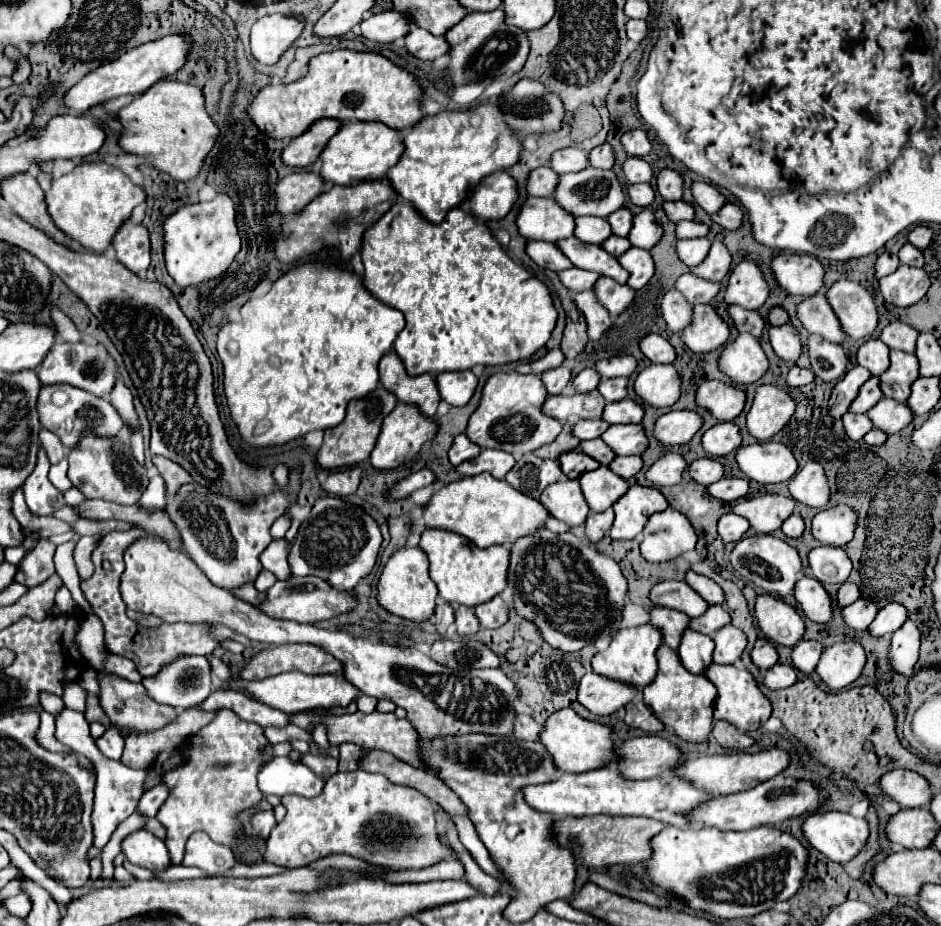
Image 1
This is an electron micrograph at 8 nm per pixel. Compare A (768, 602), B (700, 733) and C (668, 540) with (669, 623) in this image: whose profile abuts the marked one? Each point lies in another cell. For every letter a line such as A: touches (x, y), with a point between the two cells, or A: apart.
A: apart
B: touches (669, 647)
C: apart

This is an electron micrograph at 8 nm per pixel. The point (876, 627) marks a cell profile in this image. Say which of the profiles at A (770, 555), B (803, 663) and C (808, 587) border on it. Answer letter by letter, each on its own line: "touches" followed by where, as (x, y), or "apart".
A: apart
B: apart
C: apart

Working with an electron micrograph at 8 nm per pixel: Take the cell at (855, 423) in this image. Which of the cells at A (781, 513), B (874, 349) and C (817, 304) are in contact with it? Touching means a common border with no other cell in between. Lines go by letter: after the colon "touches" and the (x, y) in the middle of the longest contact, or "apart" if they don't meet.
A: apart
B: apart
C: apart

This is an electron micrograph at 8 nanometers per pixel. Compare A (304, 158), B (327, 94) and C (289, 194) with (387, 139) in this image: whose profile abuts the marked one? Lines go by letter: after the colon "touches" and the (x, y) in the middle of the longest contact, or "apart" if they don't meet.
A: touches (329, 140)
B: touches (374, 121)
C: touches (323, 179)

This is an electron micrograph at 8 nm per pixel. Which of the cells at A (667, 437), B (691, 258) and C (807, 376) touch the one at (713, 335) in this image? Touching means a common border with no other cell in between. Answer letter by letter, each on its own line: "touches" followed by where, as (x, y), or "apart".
A: apart
B: apart
C: apart

